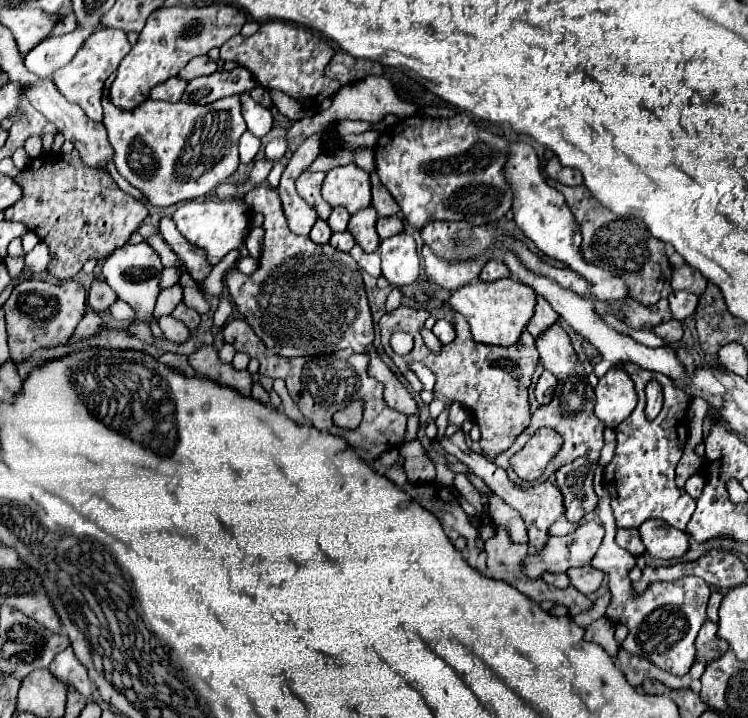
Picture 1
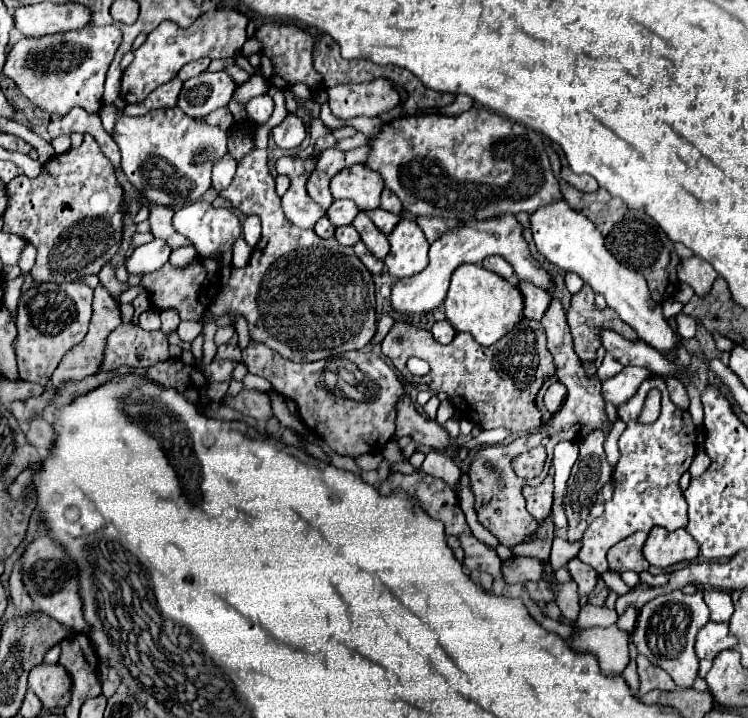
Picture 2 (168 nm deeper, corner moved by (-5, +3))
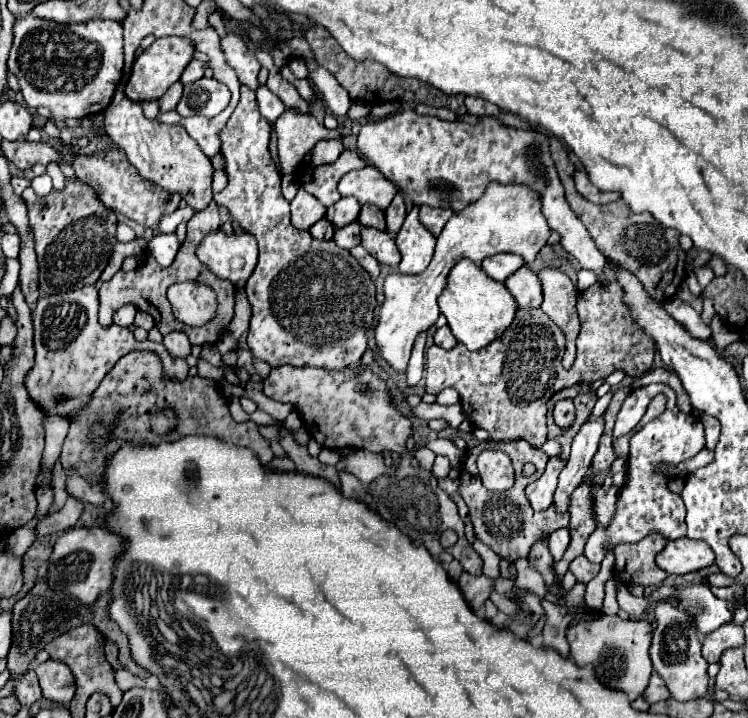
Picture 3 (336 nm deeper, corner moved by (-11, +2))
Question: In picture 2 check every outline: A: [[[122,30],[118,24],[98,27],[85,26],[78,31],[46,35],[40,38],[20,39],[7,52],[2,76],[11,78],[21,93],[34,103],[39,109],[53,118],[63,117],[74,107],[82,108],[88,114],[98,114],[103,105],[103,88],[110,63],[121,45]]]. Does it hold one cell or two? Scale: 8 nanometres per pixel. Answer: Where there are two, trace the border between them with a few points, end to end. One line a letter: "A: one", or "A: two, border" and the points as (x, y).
A: one

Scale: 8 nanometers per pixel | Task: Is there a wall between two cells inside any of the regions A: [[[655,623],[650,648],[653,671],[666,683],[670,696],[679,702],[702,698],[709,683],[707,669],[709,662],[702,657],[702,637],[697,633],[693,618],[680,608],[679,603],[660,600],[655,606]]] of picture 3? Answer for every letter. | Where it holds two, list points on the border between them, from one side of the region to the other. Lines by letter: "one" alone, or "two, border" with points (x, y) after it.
A: one

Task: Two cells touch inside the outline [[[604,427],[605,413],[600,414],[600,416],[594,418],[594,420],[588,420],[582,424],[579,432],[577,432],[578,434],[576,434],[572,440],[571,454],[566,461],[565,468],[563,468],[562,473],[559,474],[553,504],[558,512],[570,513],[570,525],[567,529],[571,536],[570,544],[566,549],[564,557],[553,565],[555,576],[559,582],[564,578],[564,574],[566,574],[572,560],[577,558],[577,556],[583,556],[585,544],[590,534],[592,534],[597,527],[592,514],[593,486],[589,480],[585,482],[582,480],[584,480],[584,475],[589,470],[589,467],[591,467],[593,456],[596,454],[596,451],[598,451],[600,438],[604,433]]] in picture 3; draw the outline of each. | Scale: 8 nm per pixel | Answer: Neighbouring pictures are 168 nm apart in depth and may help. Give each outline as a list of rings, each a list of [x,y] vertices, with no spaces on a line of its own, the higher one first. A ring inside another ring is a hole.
[[[605,413],[594,420],[584,422],[572,440],[571,454],[565,468],[559,474],[553,504],[558,512],[568,512],[570,495],[582,483],[591,467],[593,456],[598,451],[600,438],[604,433]]]
[[[587,480],[585,482],[582,481],[570,495],[568,508],[570,525],[567,527],[571,536],[570,544],[562,560],[553,565],[555,576],[559,582],[564,578],[564,574],[566,574],[572,560],[577,558],[577,556],[583,556],[585,544],[590,534],[597,527],[592,514],[592,493],[593,486]]]

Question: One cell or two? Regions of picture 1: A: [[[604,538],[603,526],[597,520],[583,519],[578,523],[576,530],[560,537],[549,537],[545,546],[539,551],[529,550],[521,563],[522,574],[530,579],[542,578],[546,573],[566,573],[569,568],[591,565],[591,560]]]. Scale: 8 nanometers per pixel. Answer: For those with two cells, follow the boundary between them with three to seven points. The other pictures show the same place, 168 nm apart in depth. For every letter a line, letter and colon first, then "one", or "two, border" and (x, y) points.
A: one

